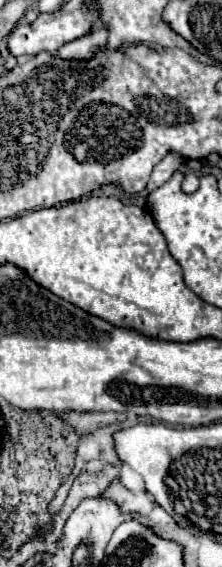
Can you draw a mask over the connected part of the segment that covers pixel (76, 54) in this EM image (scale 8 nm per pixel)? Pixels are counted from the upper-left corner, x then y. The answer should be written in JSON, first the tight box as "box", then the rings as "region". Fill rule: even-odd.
{"box":[57,28,107,60],"region":[[[95,28],[91,34],[83,36],[79,40],[67,42],[65,46],[61,46],[59,52],[57,52],[57,56],[65,58],[65,60],[93,58],[93,54],[105,50],[105,44],[107,44],[107,28]]]}

